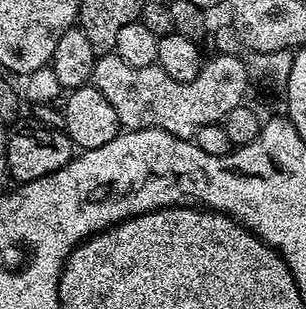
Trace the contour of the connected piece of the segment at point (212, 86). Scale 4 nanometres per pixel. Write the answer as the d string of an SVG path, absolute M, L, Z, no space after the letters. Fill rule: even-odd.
M105 52L100 55L93 69L91 85L115 108L115 116L119 116L122 127L125 130L162 130L176 138L192 139L207 124L216 122L224 123L227 112L231 108L242 105L246 101L245 93L249 90L251 75L246 59L237 54L212 55L213 59L206 61L201 67L199 76L195 80L184 82L183 80L171 80L167 72L163 72L161 66L148 66L147 68L135 68L135 64L127 64L118 54Z

